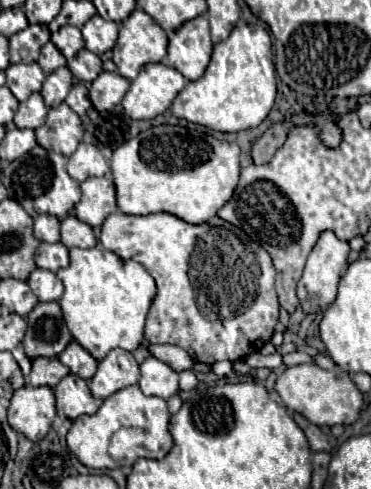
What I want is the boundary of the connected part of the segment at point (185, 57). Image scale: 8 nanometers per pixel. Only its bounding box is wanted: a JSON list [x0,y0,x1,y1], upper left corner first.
[166,16,212,80]

